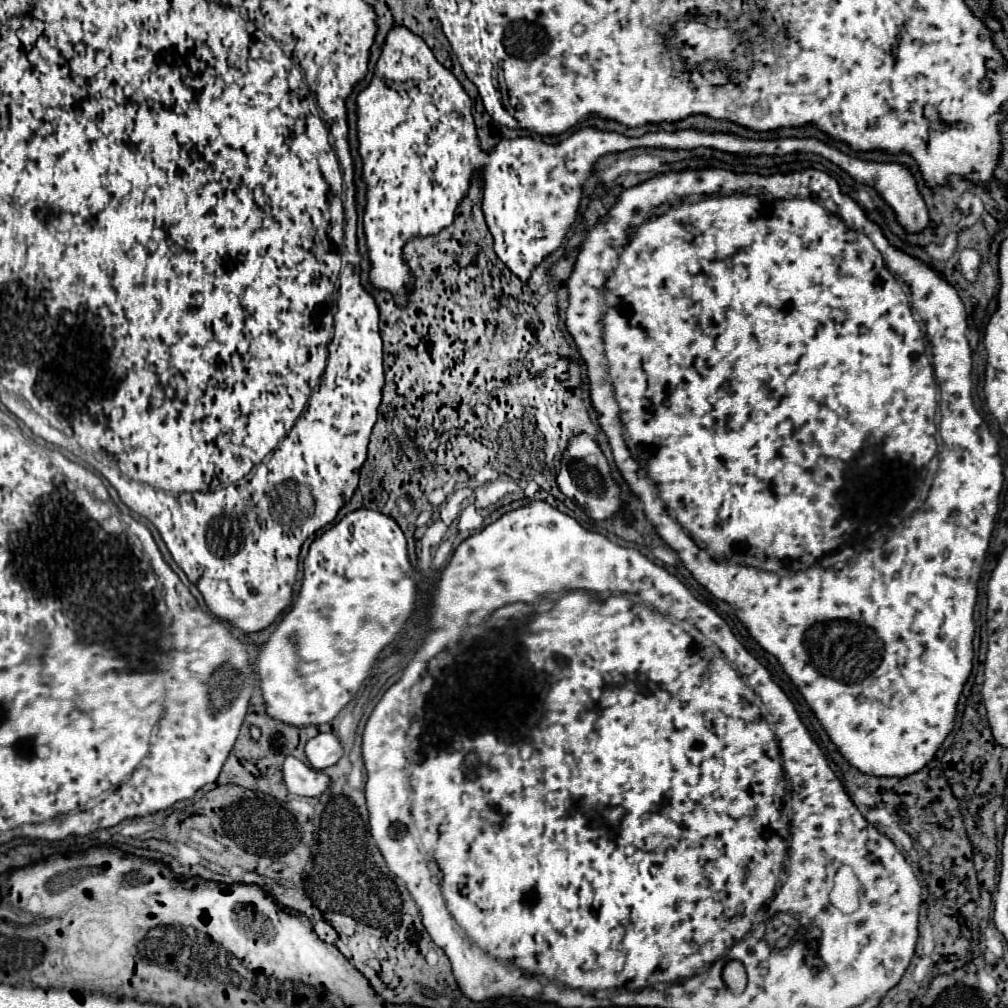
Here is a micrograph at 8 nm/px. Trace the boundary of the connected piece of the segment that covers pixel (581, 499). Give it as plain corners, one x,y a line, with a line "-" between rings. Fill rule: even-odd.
584,432
572,436
566,450
562,452
556,482
558,488
594,520
606,520
620,508
620,488
612,480
608,460
598,448
598,444

